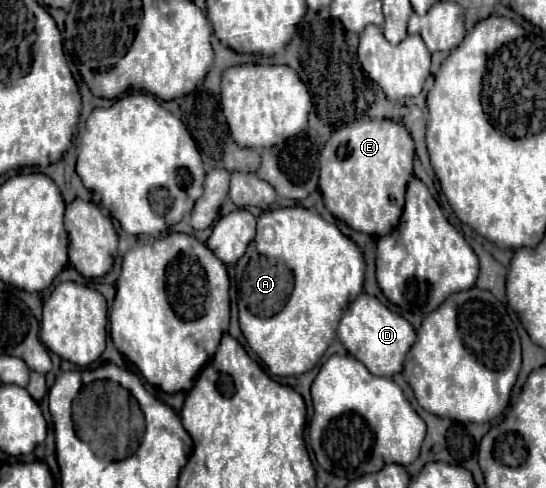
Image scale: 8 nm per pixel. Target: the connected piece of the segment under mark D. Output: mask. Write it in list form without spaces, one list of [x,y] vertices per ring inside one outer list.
[[[362,292],[346,308],[346,312],[340,320],[340,326],[338,326],[338,340],[374,376],[392,376],[402,370],[404,358],[416,340],[416,332],[408,320],[404,320],[400,314],[388,310],[376,296]]]

